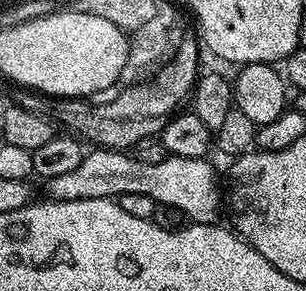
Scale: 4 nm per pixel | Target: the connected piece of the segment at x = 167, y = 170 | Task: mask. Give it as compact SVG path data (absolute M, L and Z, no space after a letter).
M94 148L86 152L76 170L46 180L50 200L118 199L123 194L146 195L158 205L175 206L194 224L214 224L218 220L221 191L214 169L206 158L185 159L168 156L161 163L142 163L134 154L115 149Z

